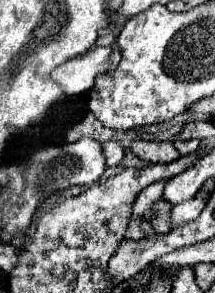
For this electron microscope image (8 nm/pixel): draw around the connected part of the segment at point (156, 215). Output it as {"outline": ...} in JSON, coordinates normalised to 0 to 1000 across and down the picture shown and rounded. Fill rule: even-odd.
{"outline":[[[744,676],[735,689],[716,689],[670,724],[670,744],[698,758],[698,771],[716,778],[716,792],[772,799],[772,792],[800,785],[800,771],[791,771],[791,724],[800,724],[800,696],[772,689],[763,676]]]}

